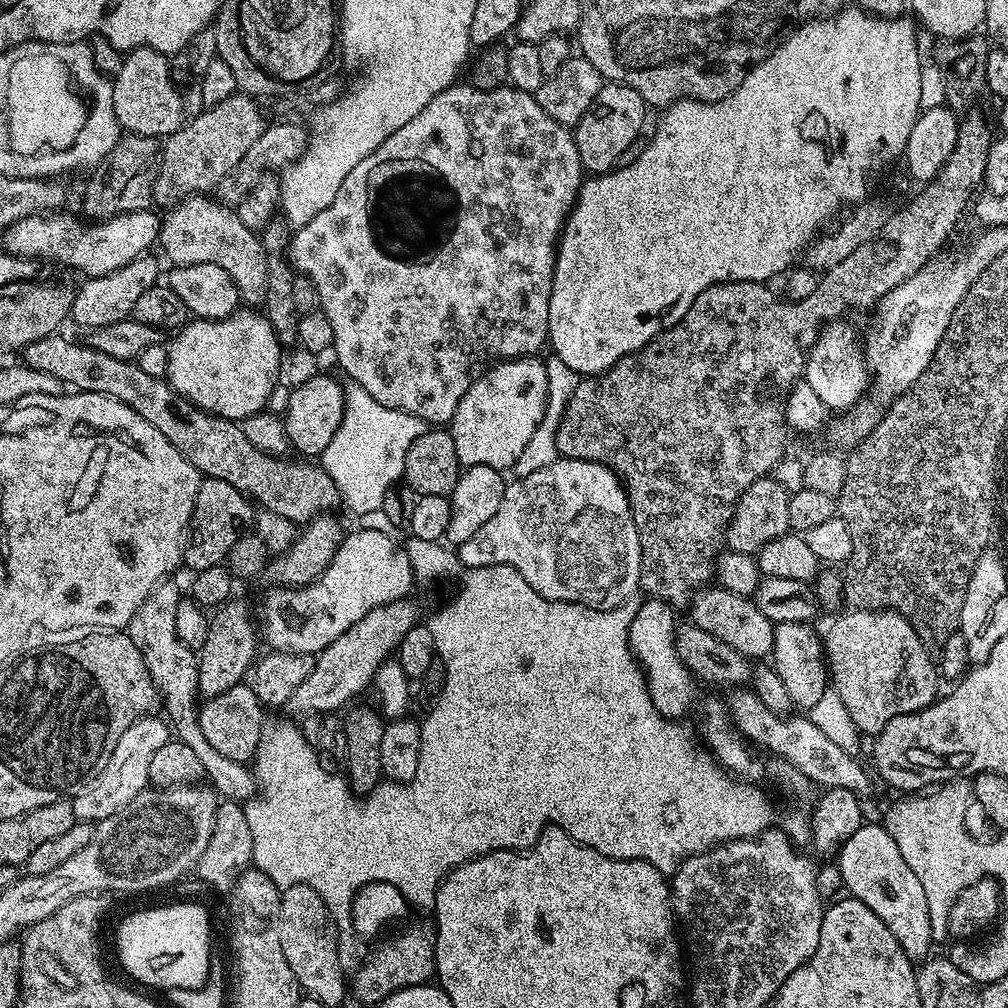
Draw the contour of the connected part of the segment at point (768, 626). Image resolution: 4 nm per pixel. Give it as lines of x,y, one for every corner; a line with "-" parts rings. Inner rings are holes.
705,586
690,601
691,623
697,624
706,634
714,634
718,642
734,646
738,654
749,658
764,658
771,653
775,642
775,627
762,610
758,610
755,599
739,596
719,586

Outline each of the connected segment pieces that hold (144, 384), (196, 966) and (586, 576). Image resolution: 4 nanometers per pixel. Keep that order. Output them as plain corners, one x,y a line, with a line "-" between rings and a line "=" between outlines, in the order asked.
64,334
30,342
30,346
22,349
22,360
53,381
72,384
68,386
75,391
97,392
121,400
154,425
199,470
201,477
213,476
222,482
230,482
230,486
247,494
260,508
282,514
282,518
290,518
297,526
309,524
314,518
336,510
332,508
341,507
338,486
319,463
271,456
250,446
237,421
203,412
171,388
167,379
153,378
133,361
110,358
110,354
102,354
86,342
71,344
=
168,904
165,908
144,908
141,912
132,912
120,924
116,932
116,952
120,955
120,964
140,984
149,984
152,988
202,988
208,978
211,966
212,928
208,925
208,912
200,904
=
559,457
550,466
513,481
505,485
494,518
457,547
457,559
460,558
465,569
509,565
518,570
519,576
544,600
562,601
593,612
607,612
618,607
639,591
641,543
637,527
624,486
606,465

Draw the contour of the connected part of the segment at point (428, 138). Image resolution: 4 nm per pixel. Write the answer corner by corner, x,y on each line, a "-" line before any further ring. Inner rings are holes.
457,82
451,88
443,88
434,98
430,98
430,102
426,102
426,106
421,112
414,118
410,118
410,122
406,122
406,126
394,130
394,134
390,134
390,138
386,138
378,146
378,150
374,150
369,156
362,158
362,162
358,162
358,166
354,166
354,170
350,170
350,174
346,174
342,186
338,186
338,194
334,194
334,202
326,210
322,210
322,214
314,214
314,218
310,218
310,222
306,222
306,226
296,228
291,233
290,243
286,249
286,255
293,269
299,275
310,278
310,282
314,282
314,286
318,290
320,311
326,314
326,318
330,318
330,322
334,326
334,342
331,351
336,352
336,360
340,363
341,370
349,376
347,379
351,383
362,386
362,390
366,390
366,394
370,394
370,398
374,398
374,402
382,402
382,406
406,414
414,414
418,418
422,418
425,425
428,426
444,426
451,421
454,410
458,410
458,402
462,402
466,390
470,390
472,383
484,375
493,364
501,360
515,360
518,356
537,355
541,351
539,348
548,344
550,294
552,293
552,279
556,269
556,250
560,243
560,234
564,231
564,222
568,218
568,213
576,205
580,185
584,183
585,179
586,173
578,158
575,135
565,125
554,122
554,118
550,118
550,114
546,114
546,110
542,110
542,106
538,106
533,93
523,92
511,86
482,90
481,88
473,88
468,82
464,82
464,84

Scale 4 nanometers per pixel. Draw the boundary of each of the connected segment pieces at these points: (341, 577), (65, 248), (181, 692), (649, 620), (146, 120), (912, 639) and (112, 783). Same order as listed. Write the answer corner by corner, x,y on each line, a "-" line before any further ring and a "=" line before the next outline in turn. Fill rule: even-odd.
360,528
357,532
349,531
344,541
338,546
330,566
317,580
303,586
276,586
264,600
264,624
262,620
262,636
268,639
268,648
278,652
293,652
312,656
318,654
334,638
350,630
354,622
358,622
370,610
378,606
386,606
395,600
403,600
412,588
414,573
408,557
408,549
399,544
392,536
379,532
376,528
=
57,210
47,214
38,216
27,216
18,222
14,222
14,226
10,226
2,233
3,251
9,252
12,256
23,258
25,260
36,260
39,258
44,260
57,260
60,264
69,264
72,268
77,268
81,272
81,277
89,276
105,276
114,270
122,270
122,266
126,266
128,262
134,262
134,258
145,255
149,251
148,248
157,243
160,238
161,217
155,216
155,211
131,212
130,214
118,214
111,216
109,220
99,222
83,222
81,217
67,216
67,211
=
162,582
158,587
149,594
146,602
142,602
142,606
138,606
138,610
134,614
134,618
130,618
126,629
129,638
134,642
134,646
138,646
138,654
142,654
142,662
146,662
146,668
153,682
156,683
156,691
159,699
162,701
162,708
168,714
167,721
174,731
175,737
180,739
194,751
198,757
198,762
202,764
205,772
207,783
225,800
235,800
237,802
247,802
257,795
258,785
251,767
245,764
234,762
233,759
227,758
224,754
219,754
206,739
206,734
202,731
199,717
198,693
198,656
191,648
178,638
178,629
174,626
178,615
178,602
182,598
182,592
172,585
172,582
=
651,598
635,609
628,627
628,645
648,682
648,693
654,706
669,720
679,721
692,708
696,700
698,681
692,675
682,658
678,658
676,649
676,630
678,627
677,613
666,602
-
640,608
640,609
639,609
=
133,48
124,56
122,70
118,70
118,74
111,77
111,81
114,118
125,133
167,138
173,136
184,124
184,100
172,81
171,71
173,69
170,67
169,57
153,48
=
865,608
844,611
848,612
842,613
829,626
828,633
823,633
823,652
827,659
831,691
842,698
842,706
846,706
857,731
866,736
875,736
892,718
929,708
938,696
938,668
933,657
932,660
928,657
931,656
929,649
918,638
914,626
910,626
910,622
906,622
906,618
897,612
871,612
=
149,714
135,720
118,738
118,746
114,746
114,754
110,754
110,762
102,766
102,770
92,780
87,780
80,786
80,791
71,797
72,809
77,821
95,822
102,818
110,818
110,814
118,814
130,798
138,798
138,794
149,787
150,784
150,761
154,754
170,739
170,728
163,719
161,721
156,714

